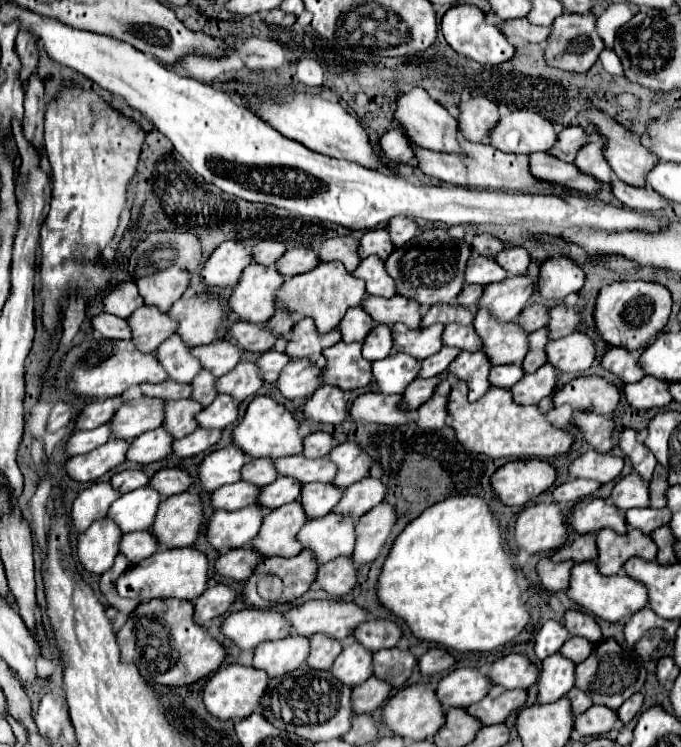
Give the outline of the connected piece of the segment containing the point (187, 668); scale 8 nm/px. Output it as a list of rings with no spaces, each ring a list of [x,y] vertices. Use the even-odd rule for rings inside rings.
[[[151,599],[141,603],[119,629],[117,641],[123,661],[133,661],[139,673],[155,685],[191,685],[215,673],[227,649],[195,621],[193,603],[185,599]]]

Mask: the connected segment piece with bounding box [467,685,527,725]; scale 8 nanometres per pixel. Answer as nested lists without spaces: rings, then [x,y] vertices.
[[[493,685],[491,693],[477,701],[475,705],[467,707],[483,725],[503,723],[513,711],[519,711],[527,701],[525,689],[501,689],[501,685]]]

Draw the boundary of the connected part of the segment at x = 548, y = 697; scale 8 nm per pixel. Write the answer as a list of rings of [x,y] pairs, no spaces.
[[[555,653],[547,657],[541,665],[539,673],[539,703],[551,703],[561,699],[569,693],[571,687],[575,687],[575,663],[563,657],[561,653]]]

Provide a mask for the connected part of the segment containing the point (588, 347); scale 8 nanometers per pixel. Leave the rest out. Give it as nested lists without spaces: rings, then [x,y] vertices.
[[[575,331],[547,343],[549,363],[561,371],[587,371],[595,361],[595,343],[587,333]]]

